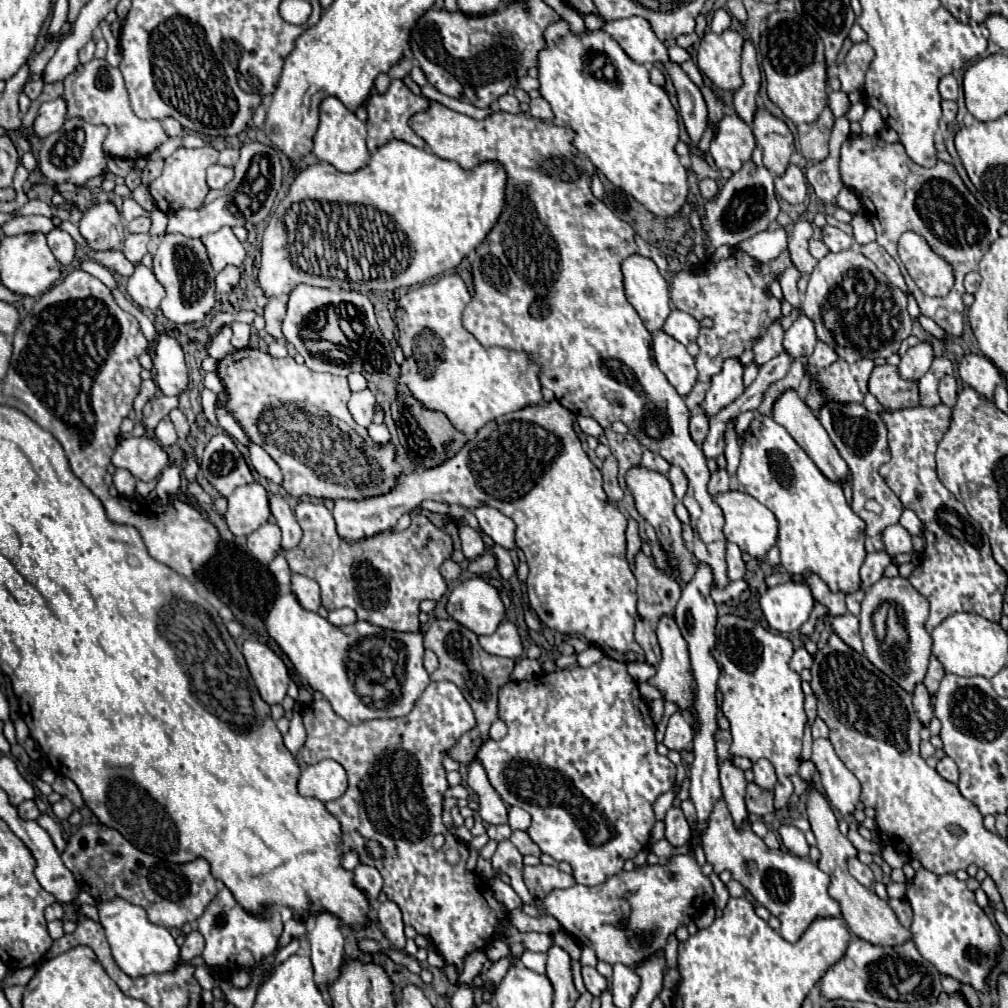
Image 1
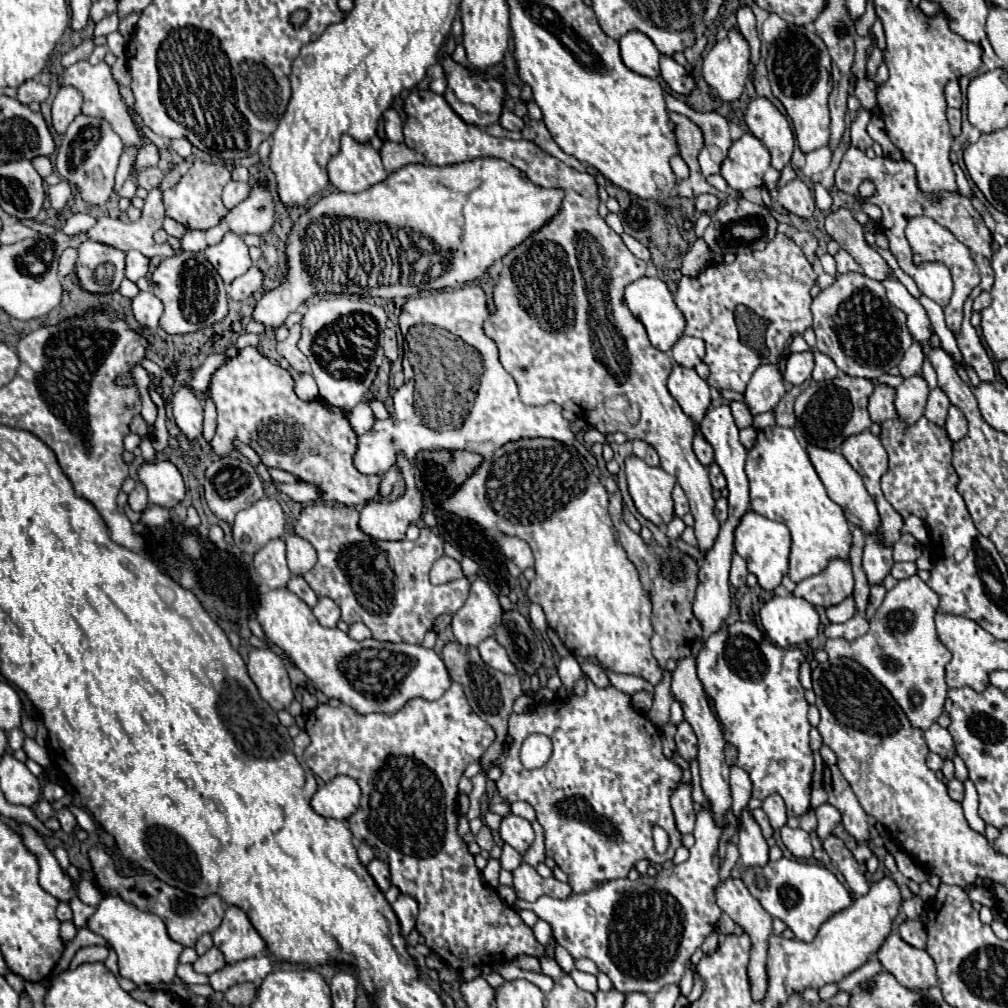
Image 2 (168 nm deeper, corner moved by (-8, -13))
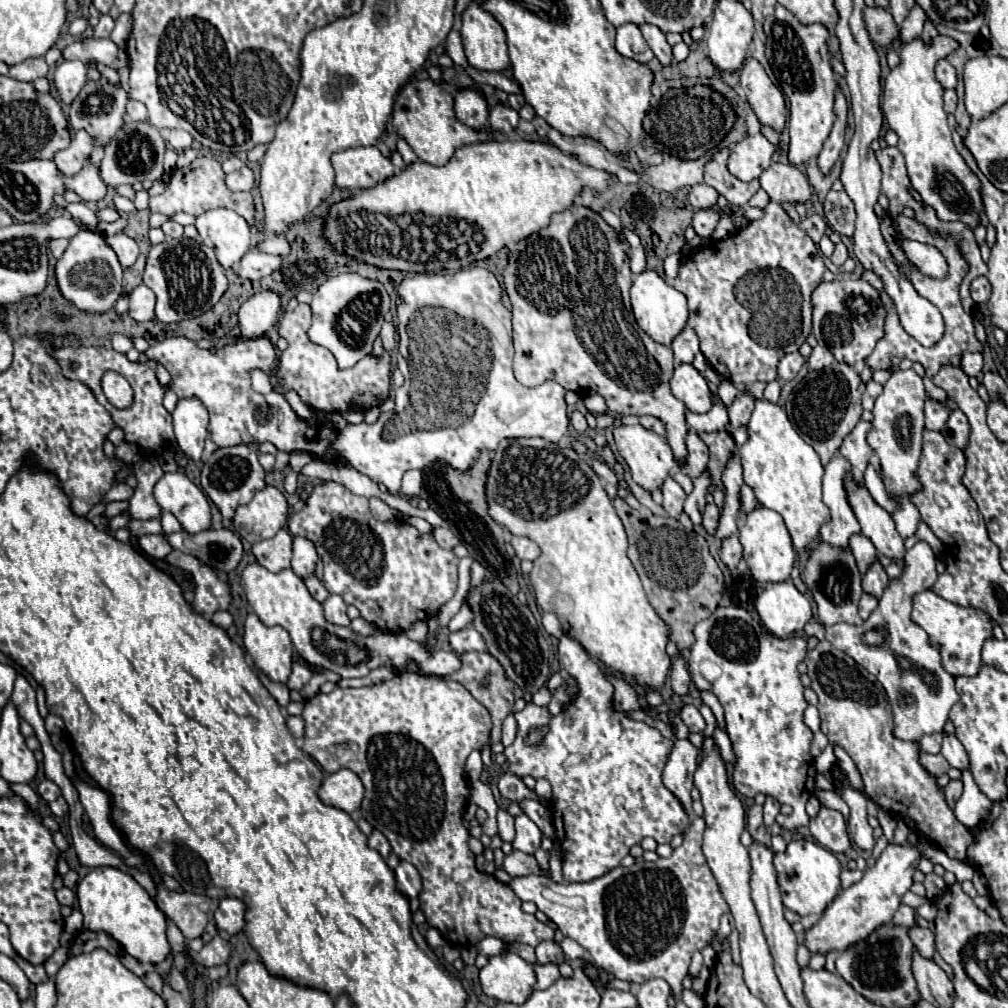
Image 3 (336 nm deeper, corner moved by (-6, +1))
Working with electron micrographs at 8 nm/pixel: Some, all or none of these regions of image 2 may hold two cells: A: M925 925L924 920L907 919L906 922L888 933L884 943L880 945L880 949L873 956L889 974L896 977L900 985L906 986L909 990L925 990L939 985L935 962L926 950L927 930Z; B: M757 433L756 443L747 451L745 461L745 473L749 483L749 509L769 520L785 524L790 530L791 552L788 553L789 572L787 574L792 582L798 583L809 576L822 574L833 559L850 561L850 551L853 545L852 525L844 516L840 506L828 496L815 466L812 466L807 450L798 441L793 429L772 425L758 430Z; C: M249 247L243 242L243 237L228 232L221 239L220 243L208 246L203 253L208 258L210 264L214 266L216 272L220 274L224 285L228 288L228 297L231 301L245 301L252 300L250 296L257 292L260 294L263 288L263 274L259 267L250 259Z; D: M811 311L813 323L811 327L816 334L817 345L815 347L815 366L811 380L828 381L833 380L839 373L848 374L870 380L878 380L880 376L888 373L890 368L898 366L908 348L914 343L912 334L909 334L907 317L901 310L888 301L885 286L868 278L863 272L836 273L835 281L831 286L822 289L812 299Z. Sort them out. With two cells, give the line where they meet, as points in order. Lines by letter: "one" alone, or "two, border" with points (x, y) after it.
A: two, border (896, 928), (897, 933), (910, 945), (925, 949)
B: one
C: two, border (254, 264), (236, 277), (228, 287)
D: two, border (815, 350), (825, 353), (840, 371)

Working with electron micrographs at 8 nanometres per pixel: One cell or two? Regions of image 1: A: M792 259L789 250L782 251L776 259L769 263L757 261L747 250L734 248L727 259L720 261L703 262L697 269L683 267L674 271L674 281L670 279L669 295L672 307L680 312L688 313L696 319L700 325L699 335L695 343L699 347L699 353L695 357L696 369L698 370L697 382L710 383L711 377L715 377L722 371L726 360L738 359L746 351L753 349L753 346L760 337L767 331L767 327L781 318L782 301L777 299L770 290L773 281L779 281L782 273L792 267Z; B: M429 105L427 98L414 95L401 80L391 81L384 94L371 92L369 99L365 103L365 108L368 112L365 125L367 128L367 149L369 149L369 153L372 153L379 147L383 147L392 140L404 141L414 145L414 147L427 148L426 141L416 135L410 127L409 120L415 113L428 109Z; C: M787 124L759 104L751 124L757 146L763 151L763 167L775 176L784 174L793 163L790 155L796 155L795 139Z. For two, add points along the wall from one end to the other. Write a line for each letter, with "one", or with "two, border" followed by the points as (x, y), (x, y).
A: one
B: one
C: one

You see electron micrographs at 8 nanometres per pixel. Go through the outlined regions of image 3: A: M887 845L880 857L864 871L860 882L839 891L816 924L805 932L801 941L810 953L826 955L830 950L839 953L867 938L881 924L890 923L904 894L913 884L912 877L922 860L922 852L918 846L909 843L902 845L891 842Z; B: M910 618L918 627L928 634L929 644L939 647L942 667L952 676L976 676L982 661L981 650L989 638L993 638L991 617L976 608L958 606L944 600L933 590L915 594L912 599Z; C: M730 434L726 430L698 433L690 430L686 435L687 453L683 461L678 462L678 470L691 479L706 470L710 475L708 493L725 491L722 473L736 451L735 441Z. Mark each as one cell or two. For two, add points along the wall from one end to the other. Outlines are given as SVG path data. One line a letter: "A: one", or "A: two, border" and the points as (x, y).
A: one
B: one
C: two, border (698, 433), (699, 439), (708, 449), (706, 469)

